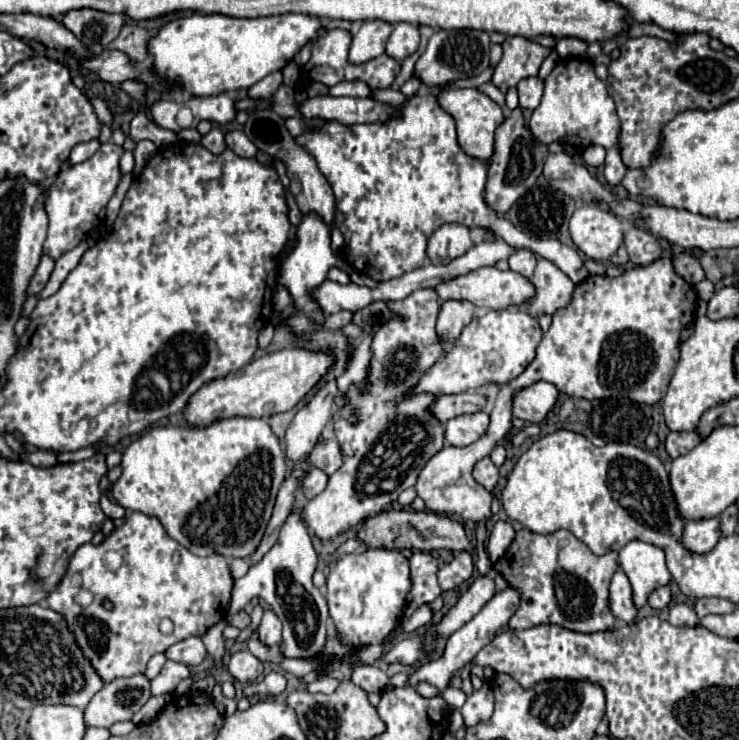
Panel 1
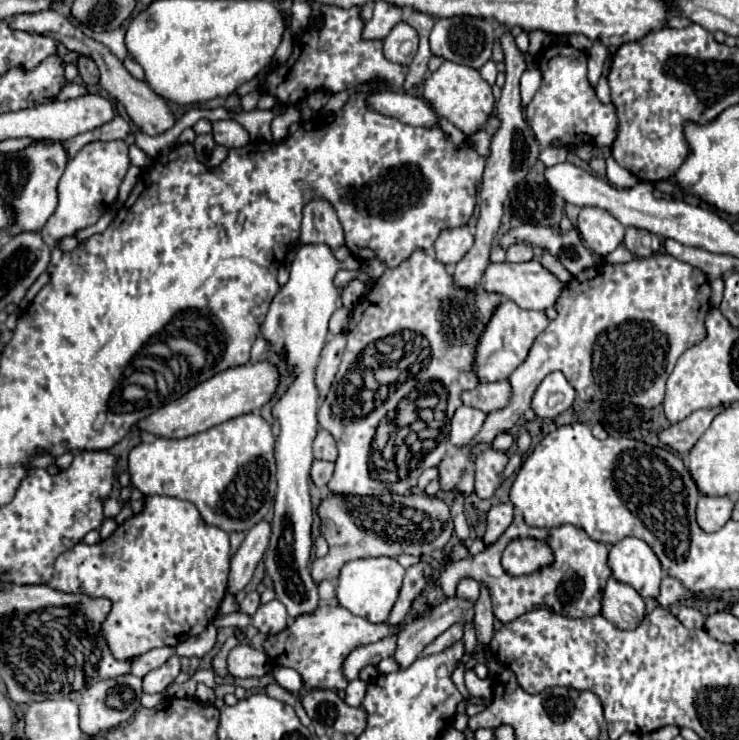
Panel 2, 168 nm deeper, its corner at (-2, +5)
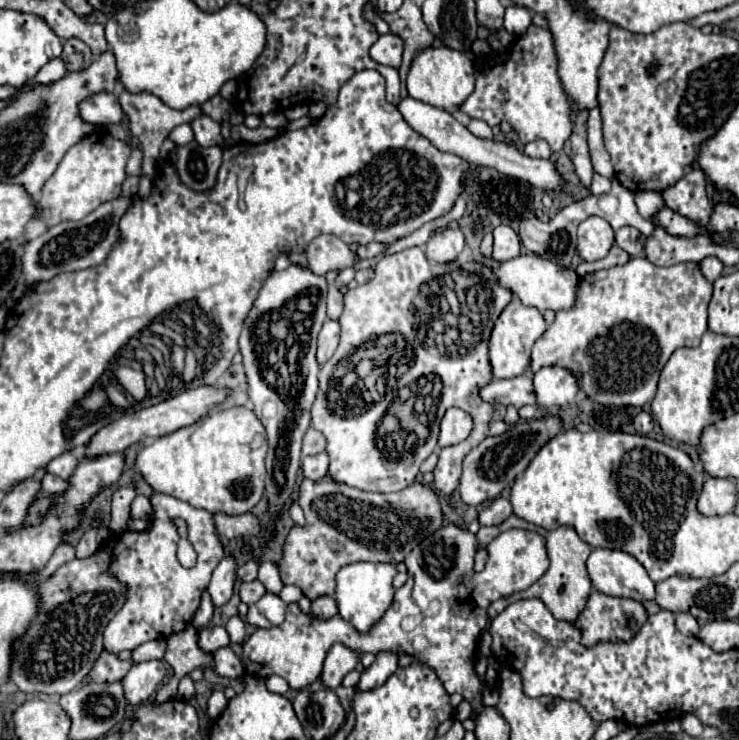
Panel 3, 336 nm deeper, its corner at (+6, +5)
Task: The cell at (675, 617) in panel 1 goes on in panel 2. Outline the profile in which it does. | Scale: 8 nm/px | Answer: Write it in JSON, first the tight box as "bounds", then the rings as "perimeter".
{"bounds":[678,606,704,628],"perimeter":[[[680,606],[678,620],[686,628],[704,628],[704,616],[696,608],[690,608],[690,606]]]}

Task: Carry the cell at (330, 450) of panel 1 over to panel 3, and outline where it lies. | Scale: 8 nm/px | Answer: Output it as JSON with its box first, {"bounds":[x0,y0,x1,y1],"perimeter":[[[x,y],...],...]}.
{"bounds":[302,428,326,454],"perimeter":[[[308,428],[306,436],[304,436],[302,454],[320,454],[324,450],[326,450],[326,438],[324,438],[324,434],[320,434],[316,428]]]}

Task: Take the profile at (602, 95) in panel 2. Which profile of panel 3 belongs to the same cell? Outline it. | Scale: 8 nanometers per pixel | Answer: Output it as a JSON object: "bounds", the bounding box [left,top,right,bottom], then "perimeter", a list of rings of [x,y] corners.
{"bounds":[588,108,614,180],"perimeter":[[[598,108],[590,110],[590,118],[588,118],[588,148],[590,148],[594,170],[612,180],[614,178],[614,170],[612,170],[612,164],[610,164],[610,156],[608,156],[608,152],[604,148],[604,142],[602,142],[602,120],[600,120],[600,110]]]}

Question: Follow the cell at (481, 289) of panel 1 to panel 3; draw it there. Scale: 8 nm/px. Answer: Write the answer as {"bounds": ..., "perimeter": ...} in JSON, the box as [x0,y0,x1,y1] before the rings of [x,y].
{"bounds":[492,254,578,312],"perimeter":[[[522,254],[518,258],[512,258],[508,262],[498,264],[492,268],[498,284],[506,290],[510,290],[524,306],[534,306],[540,312],[544,310],[568,310],[574,306],[576,300],[576,282],[578,274],[574,270],[560,270],[554,262],[544,262],[538,254]]]}

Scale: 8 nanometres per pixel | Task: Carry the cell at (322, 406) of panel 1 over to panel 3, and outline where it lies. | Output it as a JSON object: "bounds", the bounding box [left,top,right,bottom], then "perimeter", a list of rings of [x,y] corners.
{"bounds":[316,320,340,366],"perimeter":[[[326,320],[320,334],[318,334],[318,352],[316,352],[316,360],[320,366],[324,366],[332,354],[336,352],[340,340],[340,324],[334,320]]]}

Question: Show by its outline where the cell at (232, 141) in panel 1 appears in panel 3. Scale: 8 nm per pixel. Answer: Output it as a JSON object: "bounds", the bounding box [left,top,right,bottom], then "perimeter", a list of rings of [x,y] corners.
{"bounds":[192,114,224,146],"perimeter":[[[206,114],[192,120],[192,130],[200,146],[222,146],[224,144],[224,138],[220,134],[220,124]]]}

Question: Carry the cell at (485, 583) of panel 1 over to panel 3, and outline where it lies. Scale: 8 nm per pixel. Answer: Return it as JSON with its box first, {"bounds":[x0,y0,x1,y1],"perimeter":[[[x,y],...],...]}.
{"bounds":[358,652,398,690],"perimeter":[[[378,652],[376,662],[362,672],[358,690],[372,690],[376,686],[382,686],[398,668],[398,654],[394,652]]]}

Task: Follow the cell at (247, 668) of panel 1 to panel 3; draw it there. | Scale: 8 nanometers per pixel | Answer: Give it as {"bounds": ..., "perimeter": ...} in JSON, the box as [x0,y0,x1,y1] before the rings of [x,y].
{"bounds":[214,646,246,678],"perimeter":[[[224,646],[224,648],[216,650],[216,652],[214,652],[214,662],[216,662],[214,672],[216,672],[218,676],[238,678],[238,676],[244,676],[244,674],[246,674],[242,660],[234,654],[234,650],[232,650],[230,646]]]}

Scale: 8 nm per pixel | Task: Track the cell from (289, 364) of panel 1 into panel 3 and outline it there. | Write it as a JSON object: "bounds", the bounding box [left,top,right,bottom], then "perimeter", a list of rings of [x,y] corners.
{"bounds":[86,386,232,456],"perimeter":[[[200,386],[194,390],[186,390],[174,398],[168,398],[156,406],[150,408],[142,408],[138,412],[126,414],[114,422],[110,422],[108,426],[104,426],[88,444],[86,456],[100,456],[100,454],[112,454],[112,452],[124,452],[130,444],[140,442],[142,438],[158,438],[158,436],[166,436],[172,434],[184,426],[190,426],[194,422],[198,422],[200,418],[204,418],[212,408],[216,408],[220,402],[224,402],[228,396],[232,394],[230,388],[226,386]]]}

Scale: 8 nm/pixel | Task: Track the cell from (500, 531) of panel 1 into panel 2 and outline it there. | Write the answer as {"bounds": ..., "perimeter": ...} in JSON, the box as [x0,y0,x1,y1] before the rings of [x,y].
{"bounds":[484,504,514,544],"perimeter":[[[496,504],[488,510],[486,516],[486,534],[484,544],[492,544],[498,540],[498,536],[512,524],[514,518],[514,506],[512,504]]]}

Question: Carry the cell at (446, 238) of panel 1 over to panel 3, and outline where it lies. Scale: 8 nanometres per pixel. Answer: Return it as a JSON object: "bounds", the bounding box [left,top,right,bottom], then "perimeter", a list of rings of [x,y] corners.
{"bounds":[426,228,464,264],"perimeter":[[[444,228],[432,234],[426,244],[426,256],[434,262],[448,264],[464,250],[464,234],[458,228]]]}

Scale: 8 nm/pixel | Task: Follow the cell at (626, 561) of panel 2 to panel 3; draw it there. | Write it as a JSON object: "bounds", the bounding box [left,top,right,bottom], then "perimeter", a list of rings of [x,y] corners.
{"bounds":[586,548,654,602],"perimeter":[[[596,548],[586,562],[594,588],[610,596],[624,596],[638,602],[654,600],[654,582],[644,566],[624,550]]]}

